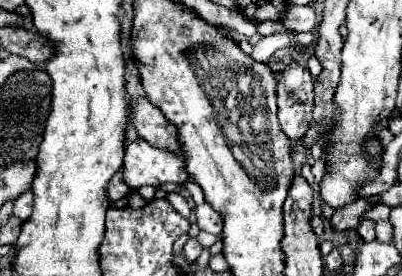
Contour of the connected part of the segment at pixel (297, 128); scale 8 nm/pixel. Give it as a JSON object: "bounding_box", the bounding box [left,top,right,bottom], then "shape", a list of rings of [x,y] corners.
{"bounding_box":[277,65,313,143],"shape":[[[287,65],[277,81],[277,117],[291,143],[301,141],[313,121],[313,79],[307,67]]]}

